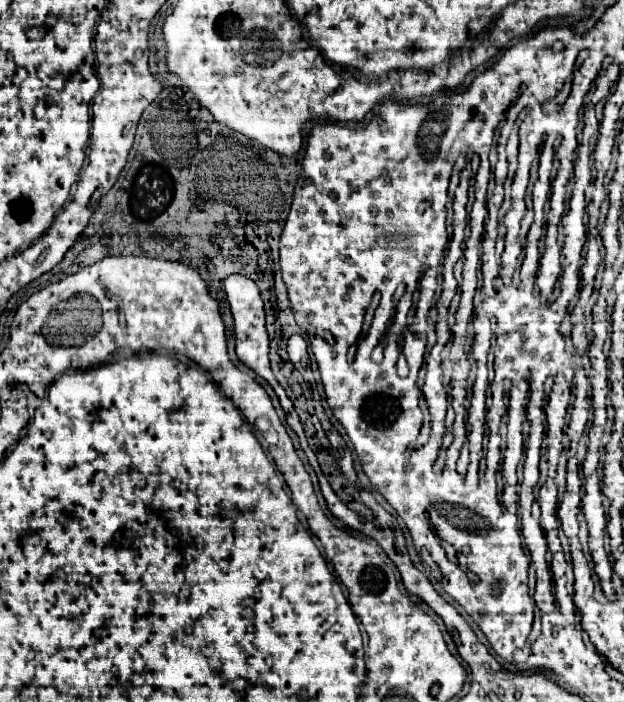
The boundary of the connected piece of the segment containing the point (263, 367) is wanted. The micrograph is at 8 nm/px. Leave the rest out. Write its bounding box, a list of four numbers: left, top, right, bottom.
[223,273,293,413]

